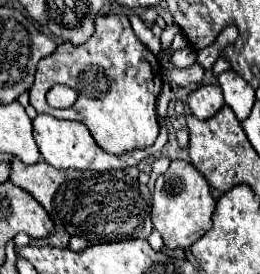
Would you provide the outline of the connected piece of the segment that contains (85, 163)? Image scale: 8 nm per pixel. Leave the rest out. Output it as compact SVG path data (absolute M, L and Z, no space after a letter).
M41 113L33 119L33 131L35 131L35 141L39 145L39 151L43 155L43 159L53 165L55 169L91 169L91 171L109 171L109 169L127 169L127 167L133 167L137 165L141 159L149 157L149 155L155 155L159 149L163 149L167 145L167 139L169 139L169 129L165 123L159 125L159 137L157 141L147 147L147 149L133 149L133 151L127 151L123 155L111 155L107 151L103 151L93 135L89 133L89 129L85 125L81 125L79 121L65 121L65 119L57 119L53 115L47 115L47 113Z

